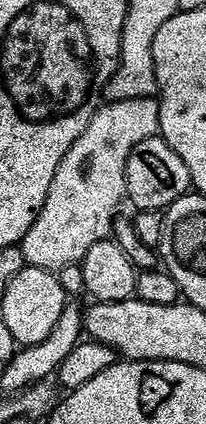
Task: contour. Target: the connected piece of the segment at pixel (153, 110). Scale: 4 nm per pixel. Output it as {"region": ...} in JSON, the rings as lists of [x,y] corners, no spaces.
{"region":[[[143,97],[133,101],[113,101],[97,109],[90,127],[70,147],[66,159],[58,167],[54,175],[54,183],[50,183],[50,195],[46,195],[44,210],[38,215],[34,227],[24,237],[22,248],[24,260],[33,269],[50,269],[61,271],[71,265],[79,266],[84,256],[94,247],[94,243],[102,243],[113,236],[116,222],[121,216],[120,204],[125,204],[128,196],[128,164],[134,147],[148,141],[160,132],[160,102]]]}

